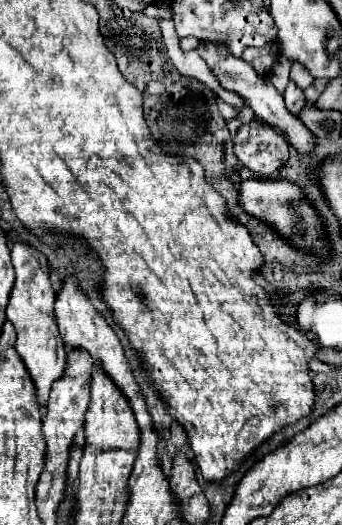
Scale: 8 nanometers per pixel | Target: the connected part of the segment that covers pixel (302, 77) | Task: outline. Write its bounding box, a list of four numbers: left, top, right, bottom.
[291,63,313,89]

